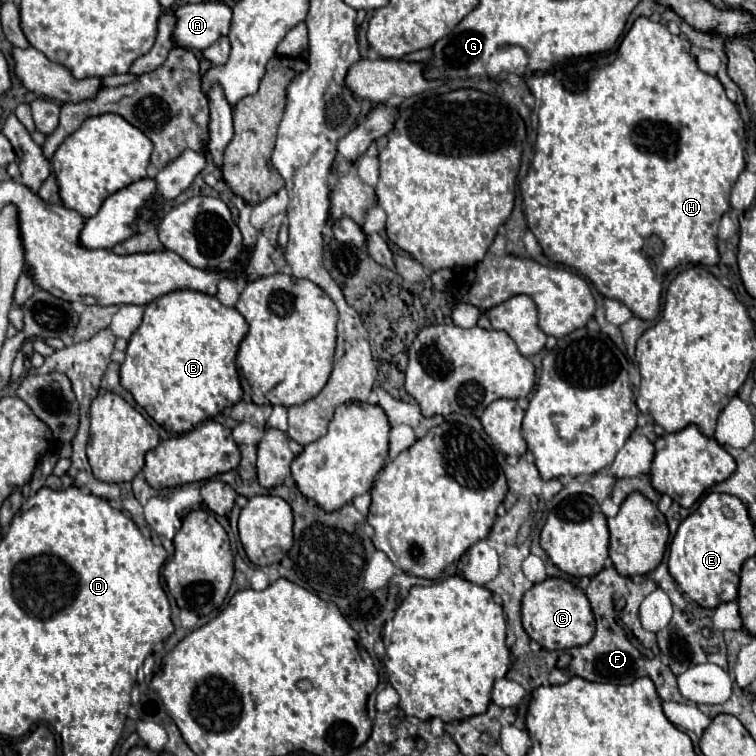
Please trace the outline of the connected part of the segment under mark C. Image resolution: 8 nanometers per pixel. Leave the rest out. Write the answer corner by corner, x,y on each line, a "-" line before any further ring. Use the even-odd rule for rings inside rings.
546,578
534,584
522,598
522,626
532,640
536,640
546,650
566,650
574,646
584,646
592,640
596,632
594,614
586,594
572,582
564,578

